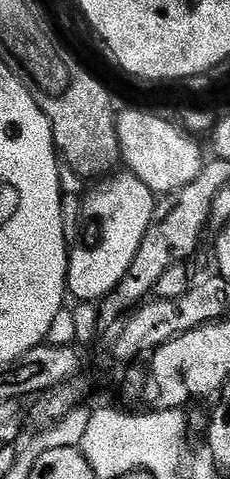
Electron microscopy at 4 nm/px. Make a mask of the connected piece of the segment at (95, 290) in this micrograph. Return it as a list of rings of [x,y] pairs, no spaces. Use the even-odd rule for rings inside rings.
[[[121,173],[103,177],[95,185],[99,186],[90,195],[85,195],[82,204],[82,221],[87,227],[90,225],[90,238],[94,243],[91,246],[75,245],[69,251],[70,263],[66,269],[66,289],[69,297],[76,298],[74,300],[79,303],[101,303],[102,299],[108,297],[122,283],[128,268],[132,268],[132,260],[136,260],[136,252],[140,252],[140,240],[144,240],[144,232],[148,232],[148,224],[152,224],[156,195],[150,191],[148,184],[144,184],[134,174]]]

